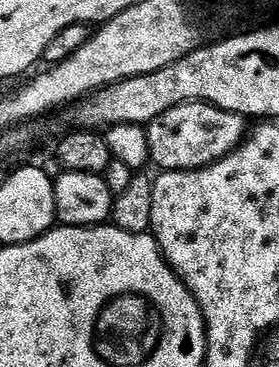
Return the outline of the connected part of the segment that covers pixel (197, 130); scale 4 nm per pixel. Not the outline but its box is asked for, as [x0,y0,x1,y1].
[148,103,247,171]

